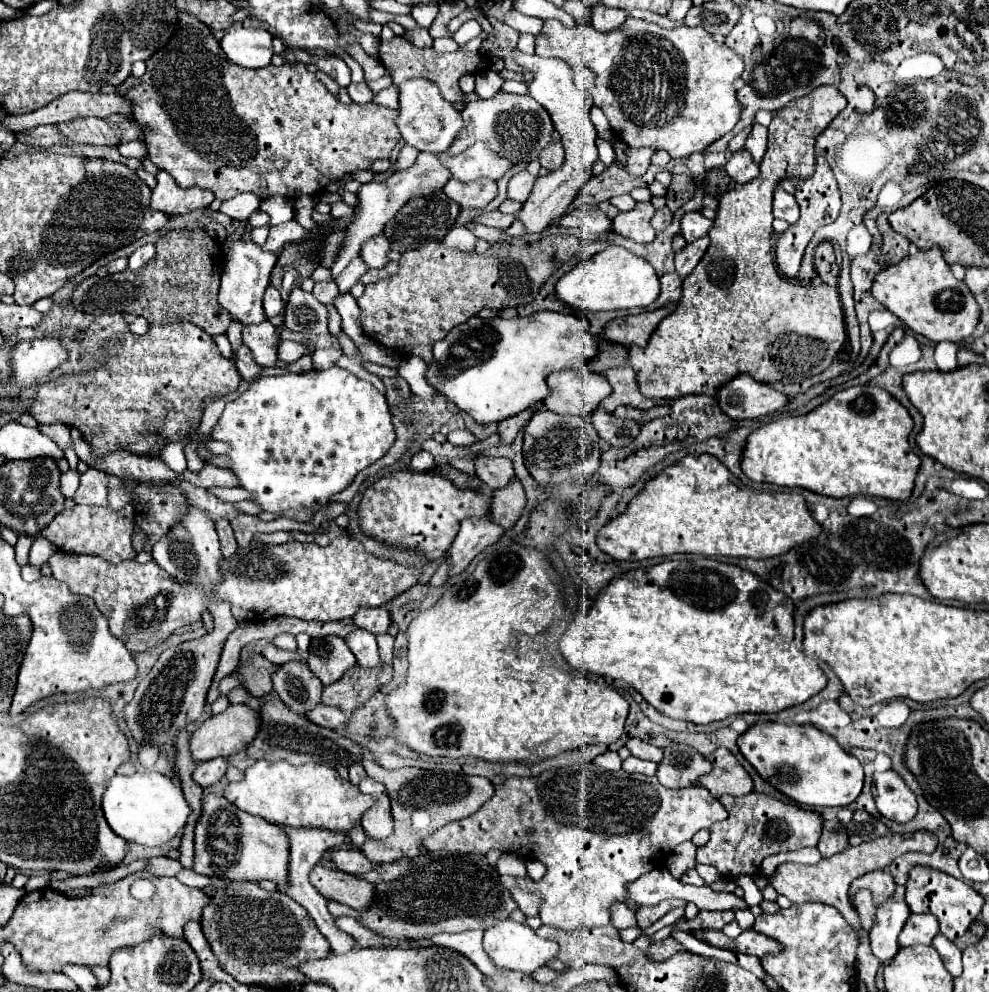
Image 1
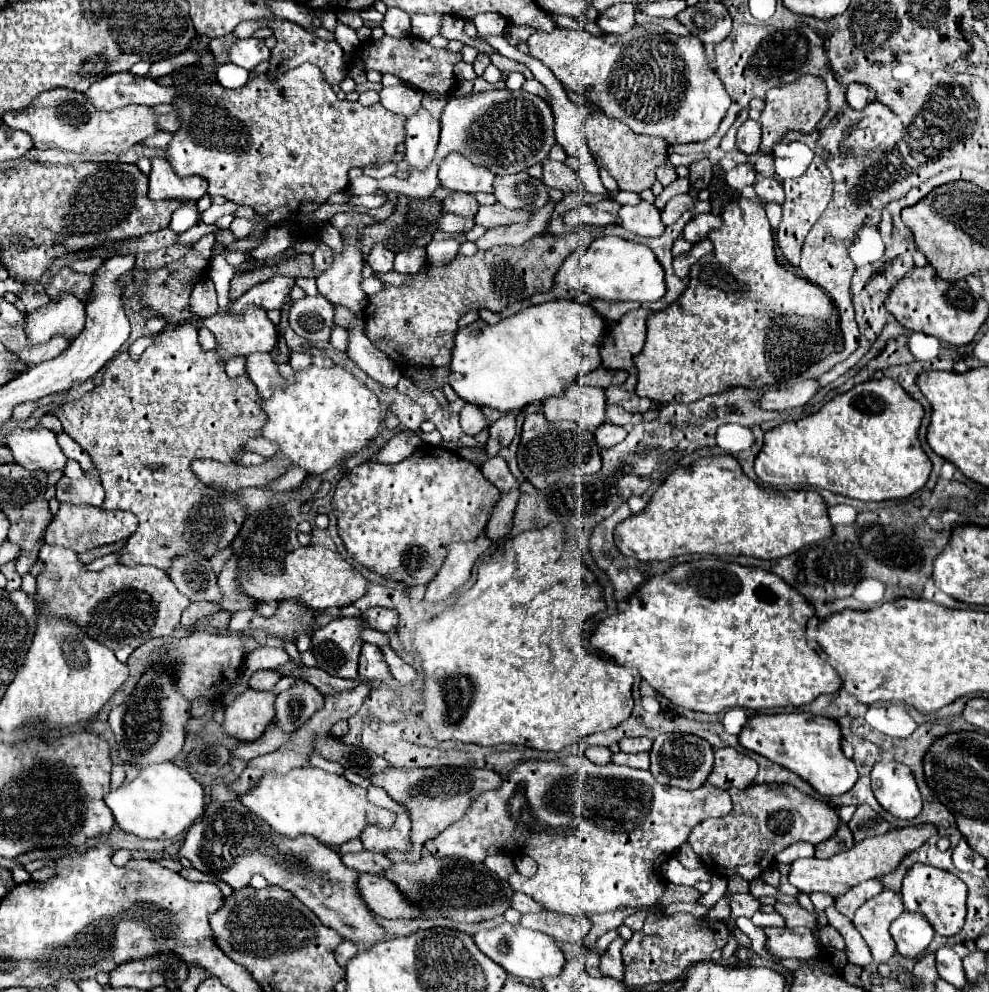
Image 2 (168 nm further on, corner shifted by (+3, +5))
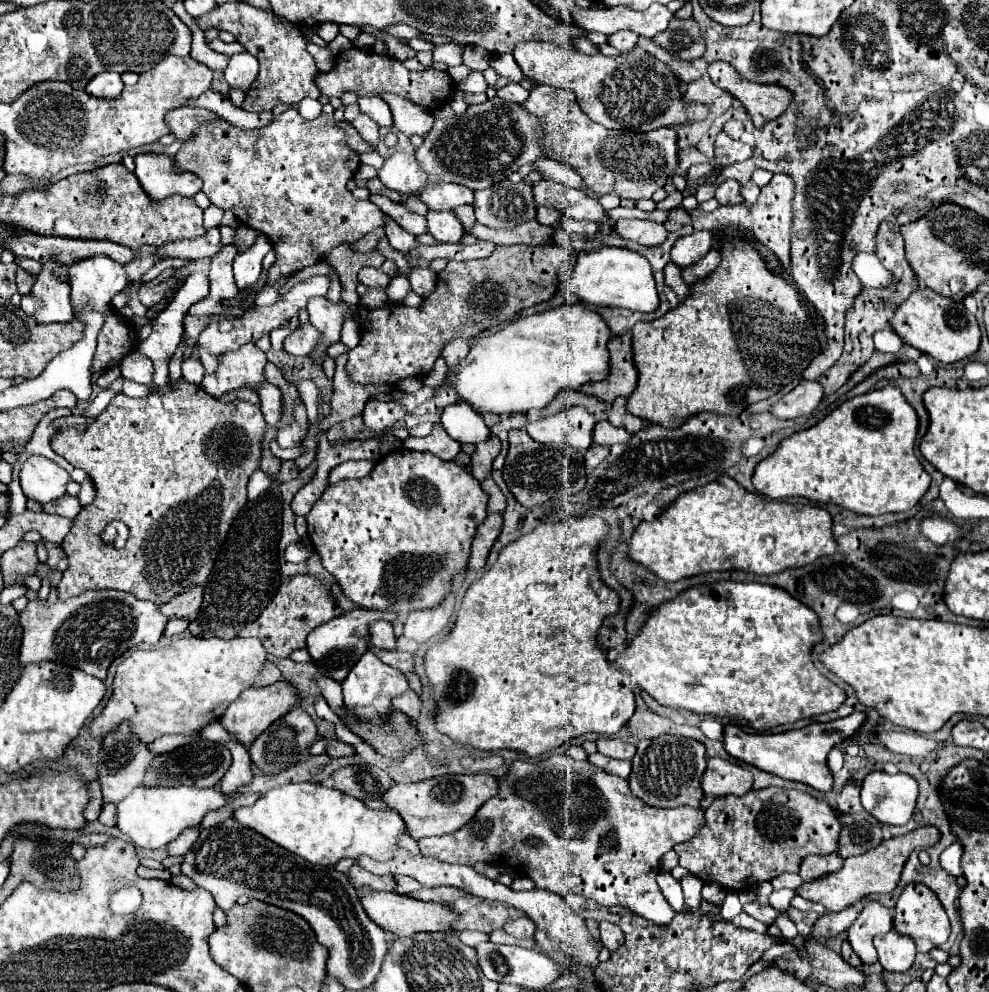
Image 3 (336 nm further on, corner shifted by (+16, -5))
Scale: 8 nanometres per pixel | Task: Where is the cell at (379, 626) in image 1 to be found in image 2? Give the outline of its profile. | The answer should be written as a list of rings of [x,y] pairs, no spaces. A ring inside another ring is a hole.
[[[371,607],[363,613],[365,617],[365,623],[371,627],[371,629],[377,629],[377,631],[395,631],[397,627],[397,611],[395,609],[385,609],[385,607]]]

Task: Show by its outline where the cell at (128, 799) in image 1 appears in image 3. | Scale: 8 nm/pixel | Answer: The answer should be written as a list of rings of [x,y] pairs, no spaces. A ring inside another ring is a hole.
[[[136,787],[132,795],[118,803],[118,829],[136,845],[146,849],[166,847],[172,839],[182,835],[184,829],[196,827],[208,811],[216,811],[226,803],[220,789],[198,787]]]

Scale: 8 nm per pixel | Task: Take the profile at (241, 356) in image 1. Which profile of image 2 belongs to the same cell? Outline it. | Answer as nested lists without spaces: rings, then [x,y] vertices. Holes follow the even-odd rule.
[[[251,353],[245,363],[249,379],[255,383],[259,395],[269,397],[269,389],[273,389],[273,381],[277,381],[279,373],[269,353]]]

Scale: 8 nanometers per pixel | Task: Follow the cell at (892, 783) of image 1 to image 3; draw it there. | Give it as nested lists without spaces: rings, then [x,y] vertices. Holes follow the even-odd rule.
[[[872,771],[862,783],[862,807],[878,821],[888,825],[906,825],[914,813],[918,797],[918,781],[906,773],[888,775],[884,771]]]

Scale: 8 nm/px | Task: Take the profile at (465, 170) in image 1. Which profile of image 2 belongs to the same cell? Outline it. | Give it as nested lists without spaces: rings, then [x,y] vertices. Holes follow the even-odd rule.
[[[451,153],[439,165],[439,181],[451,191],[493,193],[495,175],[487,167],[471,163],[465,155]]]

